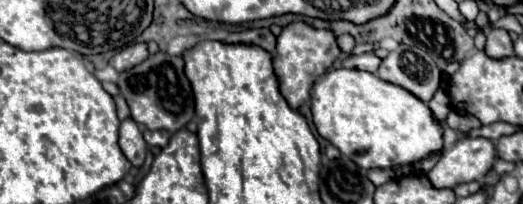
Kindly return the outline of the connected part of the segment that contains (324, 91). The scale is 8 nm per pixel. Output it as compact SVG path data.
M336 68L328 74L322 74L314 88L312 88L312 118L316 130L322 138L332 142L344 156L354 160L360 168L392 168L398 170L400 166L418 164L432 154L440 154L444 148L444 124L432 114L426 102L420 102L412 92L404 90L402 86L390 84L376 74L362 72L362 70L346 70Z

